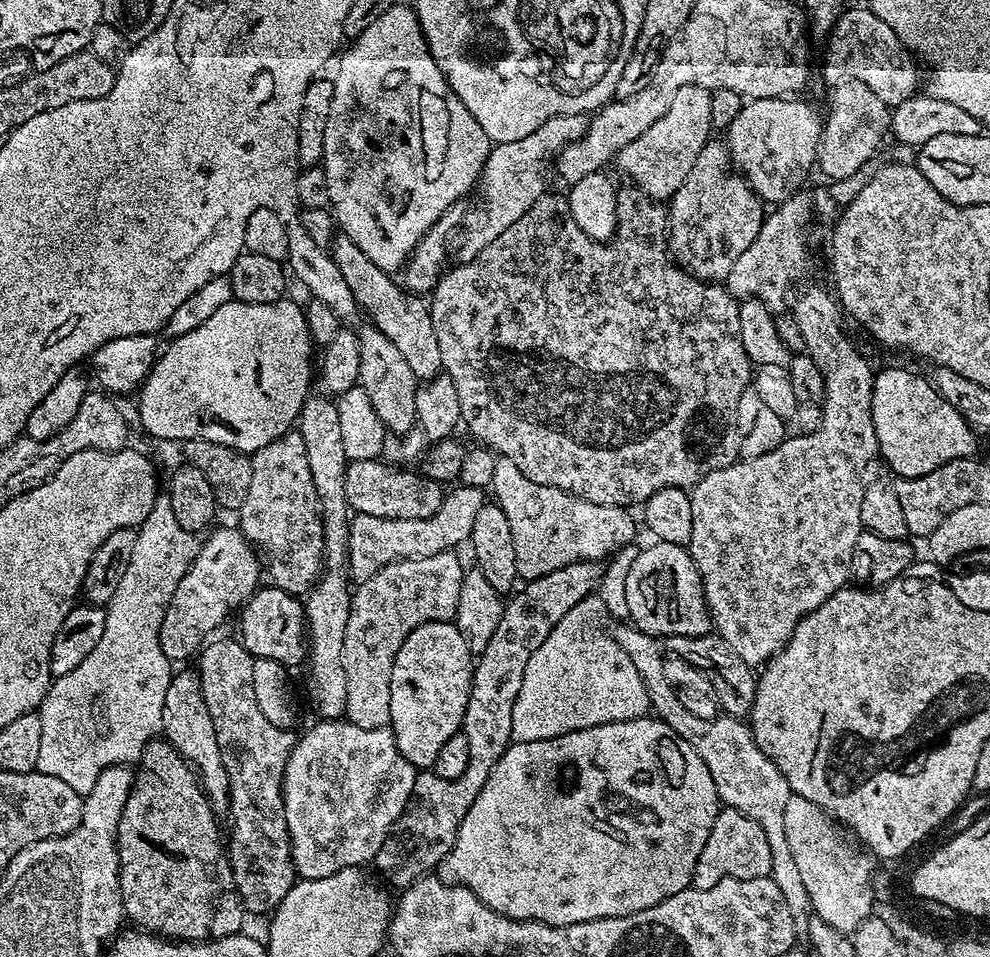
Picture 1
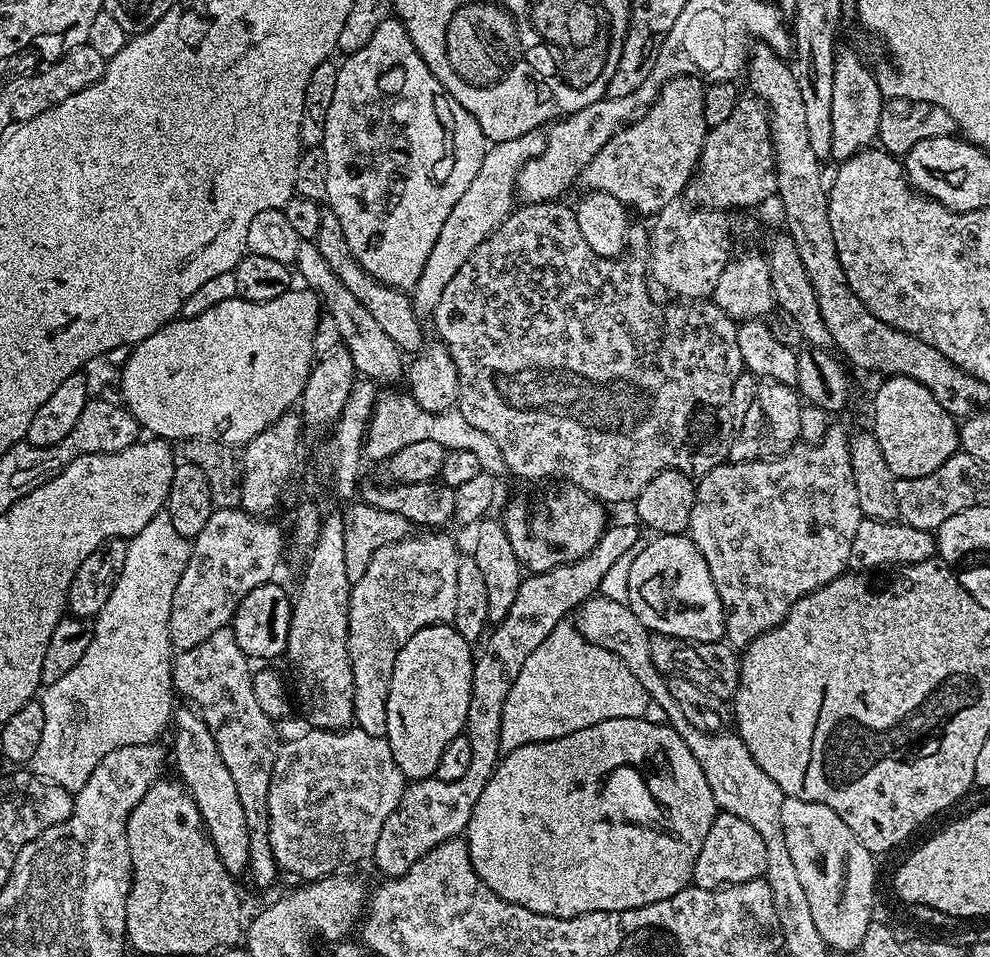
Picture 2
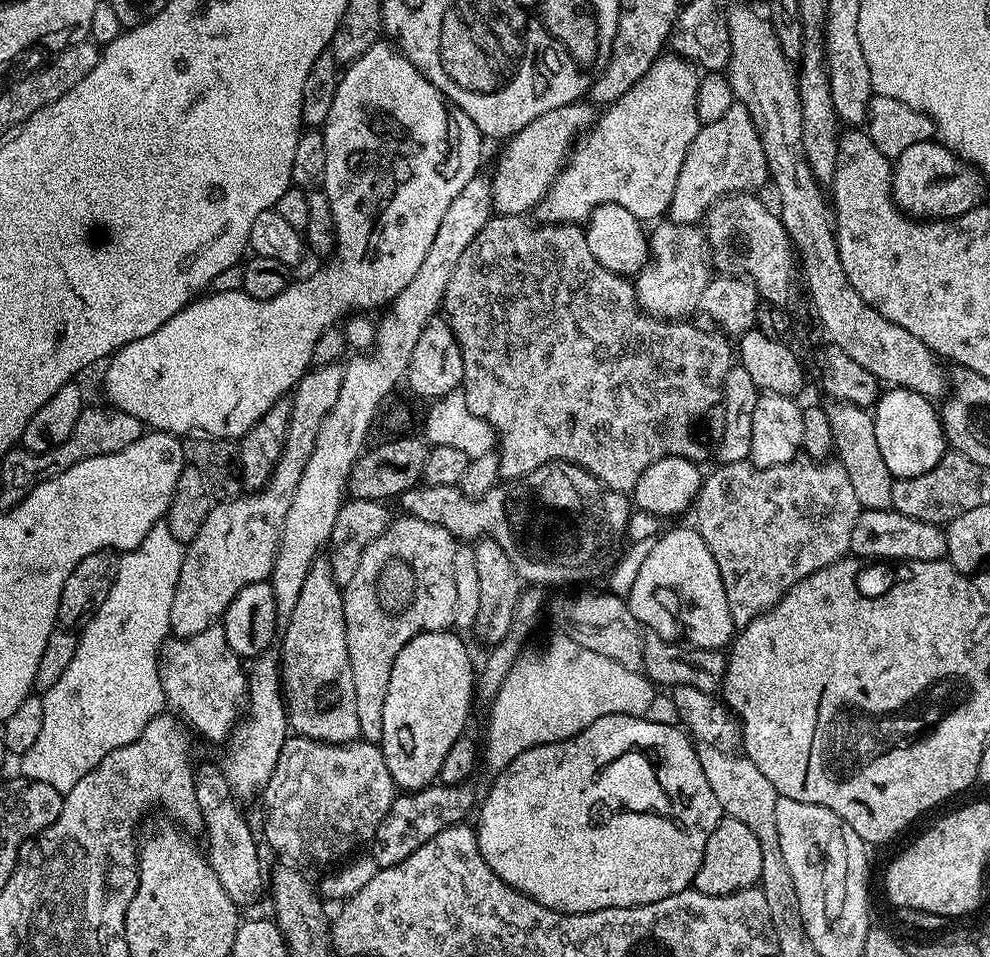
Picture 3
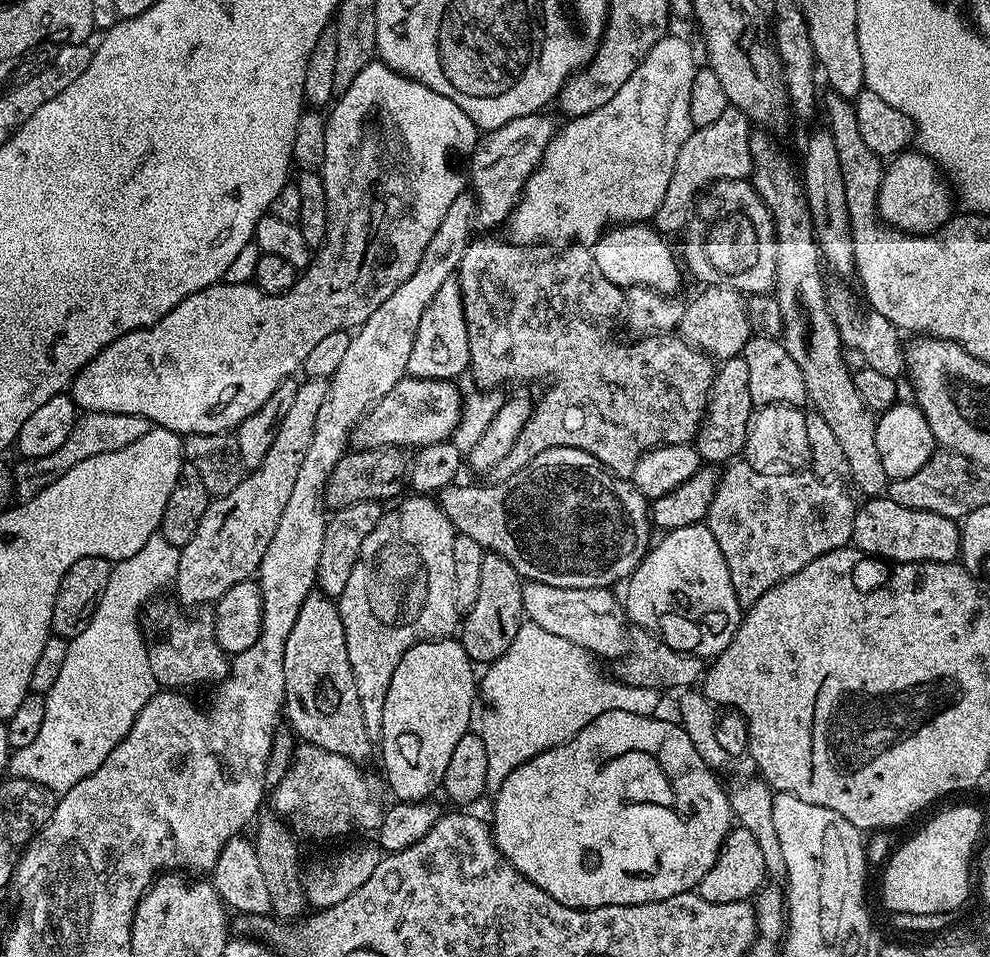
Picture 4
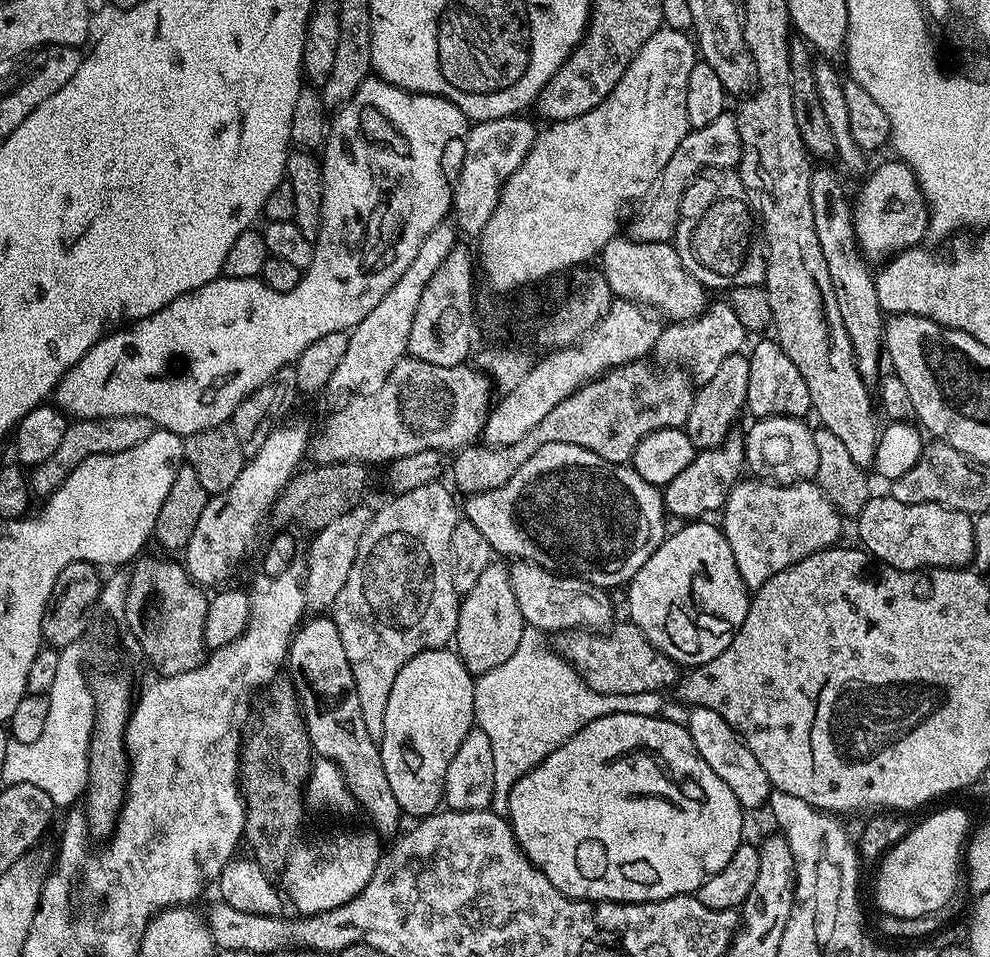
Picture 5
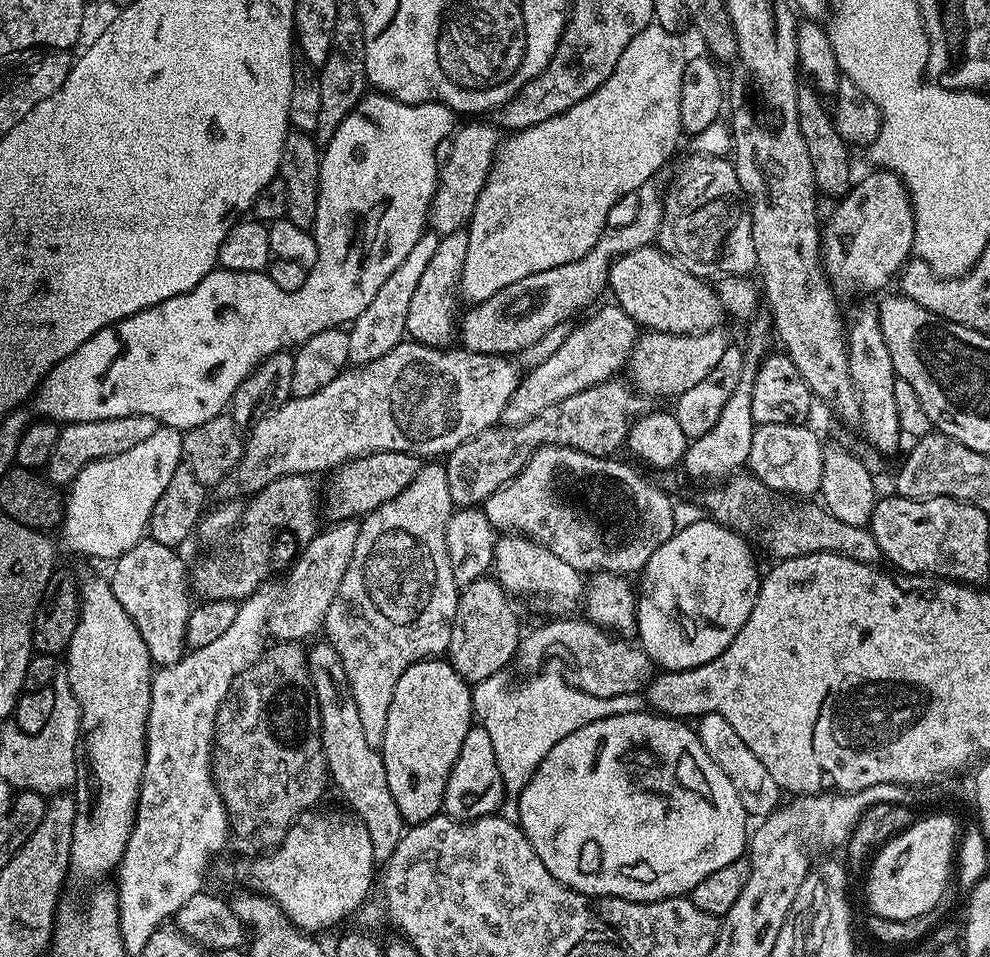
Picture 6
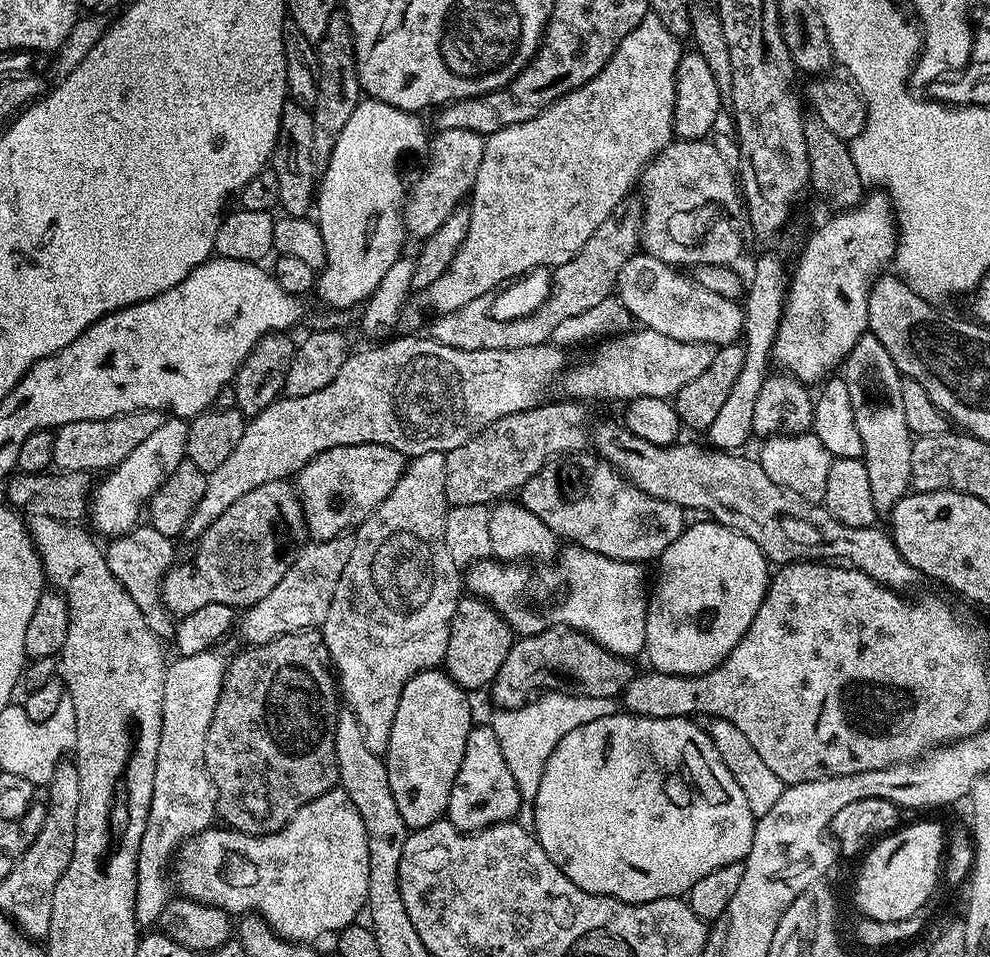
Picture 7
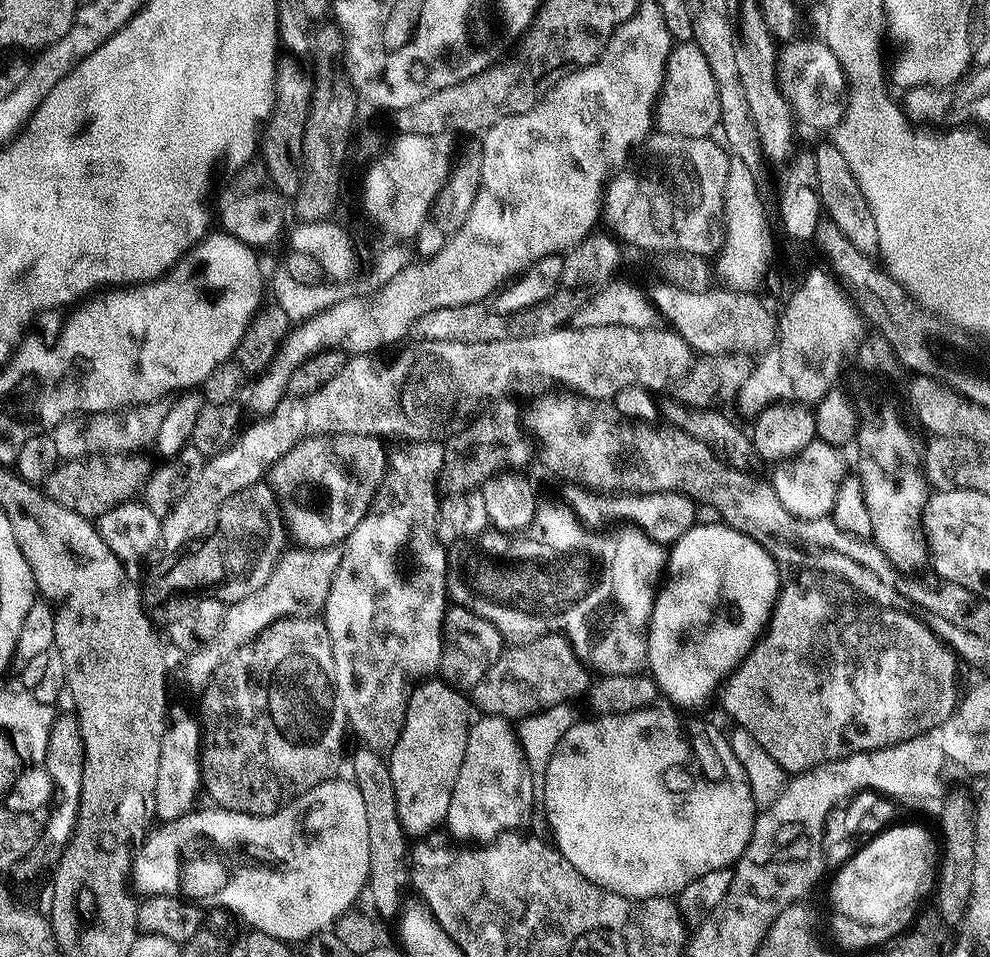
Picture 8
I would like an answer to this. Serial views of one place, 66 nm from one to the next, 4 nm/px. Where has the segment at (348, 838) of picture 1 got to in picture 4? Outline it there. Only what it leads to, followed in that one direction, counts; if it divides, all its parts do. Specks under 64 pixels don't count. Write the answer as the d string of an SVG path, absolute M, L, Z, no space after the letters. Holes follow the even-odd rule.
M301 743L295 749L287 772L279 777L276 789L273 792L271 789L270 804L272 800L275 815L282 818L301 841L336 840L351 832L379 829L382 815L380 792L360 768L363 767L357 761L342 758L342 754Z

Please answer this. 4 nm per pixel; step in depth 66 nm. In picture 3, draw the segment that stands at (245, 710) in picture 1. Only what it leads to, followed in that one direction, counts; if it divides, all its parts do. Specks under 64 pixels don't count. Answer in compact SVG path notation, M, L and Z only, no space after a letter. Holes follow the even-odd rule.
M223 623L211 624L193 636L169 638L160 647L160 677L165 701L171 707L173 704L175 711L208 739L227 741L241 719L240 711L243 708L245 711L250 700L250 676L240 664L243 664L242 657L226 646Z

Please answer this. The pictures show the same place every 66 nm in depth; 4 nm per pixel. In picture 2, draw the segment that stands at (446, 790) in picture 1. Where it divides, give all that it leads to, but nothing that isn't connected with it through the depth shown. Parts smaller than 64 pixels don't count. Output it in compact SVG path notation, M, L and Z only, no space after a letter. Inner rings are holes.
M613 523L604 529L596 548L584 557L569 560L567 564L545 572L525 575L521 579L518 594L506 618L502 618L502 622L487 633L483 641L484 649L481 652L479 649L472 666L472 697L466 725L466 735L470 738L470 766L466 774L458 778L458 782L429 778L411 781L405 787L394 814L390 814L382 825L370 857L371 863L376 863L377 870L381 872L381 877L406 874L406 870L410 870L418 858L430 854L434 846L457 839L467 829L470 814L474 814L474 806L478 806L478 797L482 790L486 790L486 782L490 782L500 762L502 710L506 706L506 694L510 694L510 688L514 682L518 682L522 666L526 666L526 658L530 658L530 654L534 654L534 650L538 650L546 638L550 638L550 630L554 630L554 626L565 623L571 617L568 616L571 612L573 615L585 600L599 593L603 575L630 549L637 535L637 529L632 529L630 525Z

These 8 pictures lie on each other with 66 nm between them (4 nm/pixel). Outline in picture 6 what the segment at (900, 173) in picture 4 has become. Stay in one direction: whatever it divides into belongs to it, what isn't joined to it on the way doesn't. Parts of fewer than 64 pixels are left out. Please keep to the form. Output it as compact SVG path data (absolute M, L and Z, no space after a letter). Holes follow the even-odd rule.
M872 170L869 176L864 176L859 180L860 177L851 185L851 188L845 193L839 203L837 203L840 205L833 210L832 217L826 220L826 223L823 225L822 263L824 265L824 271L829 277L835 278L835 276L840 276L840 280L844 284L853 284L856 288L884 288L888 284L888 279L892 275L895 277L913 255L913 248L915 246L915 210L912 208L912 196L908 192L908 187L904 185L904 179L898 174L887 170Z

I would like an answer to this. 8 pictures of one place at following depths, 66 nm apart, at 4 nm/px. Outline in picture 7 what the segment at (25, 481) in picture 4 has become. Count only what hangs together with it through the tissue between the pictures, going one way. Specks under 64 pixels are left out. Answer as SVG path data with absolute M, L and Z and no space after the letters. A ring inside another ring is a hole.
M149 410L128 412L124 416L111 416L101 420L83 420L63 424L54 432L52 463L60 472L95 474L95 472L103 473L105 470L117 468L130 453L138 450L138 446L142 446L142 442L146 442L146 438L150 438L150 434L154 434L154 430L158 430L161 422L161 413Z

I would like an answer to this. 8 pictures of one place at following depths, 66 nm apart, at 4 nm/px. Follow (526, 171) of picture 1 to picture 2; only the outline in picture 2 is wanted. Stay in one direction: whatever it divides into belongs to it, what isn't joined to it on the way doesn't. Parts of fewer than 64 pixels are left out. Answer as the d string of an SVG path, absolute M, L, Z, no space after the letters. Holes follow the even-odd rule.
M537 130L506 142L495 142L485 151L482 166L478 166L478 174L474 174L474 182L470 182L462 198L454 202L454 210L446 214L446 222L442 222L442 230L438 233L438 242L434 242L434 250L430 250L430 258L426 258L426 266L422 266L418 282L410 289L412 305L421 317L431 317L442 299L442 290L446 290L450 278L458 274L462 262L466 262L466 258L478 250L480 243L514 211L518 200L516 173L522 170L525 162L542 154L545 139L545 133Z

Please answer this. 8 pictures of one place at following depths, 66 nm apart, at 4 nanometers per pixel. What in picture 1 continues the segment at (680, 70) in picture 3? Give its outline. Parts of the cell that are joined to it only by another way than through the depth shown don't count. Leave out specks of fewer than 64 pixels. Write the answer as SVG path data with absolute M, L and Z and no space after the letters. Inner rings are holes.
M682 86L682 90L678 90L678 94L674 94L674 102L670 102L670 110L666 110L666 114L662 118L658 118L658 122L654 122L654 126L650 126L650 130L646 130L646 134L642 134L642 138L634 138L634 142L630 142L630 146L622 146L622 150L614 161L614 168L617 168L624 176L629 176L631 183L642 191L651 200L659 200L661 202L671 201L679 187L686 182L687 175L694 167L702 148L706 146L710 137L713 135L712 119L710 118L710 100L712 92L702 86Z

